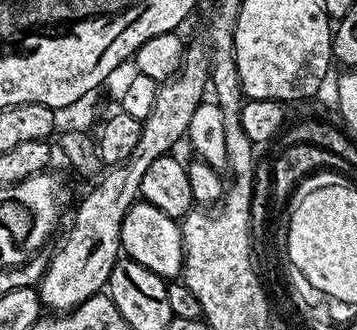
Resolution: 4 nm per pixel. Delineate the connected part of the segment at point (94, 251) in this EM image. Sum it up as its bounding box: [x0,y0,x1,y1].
[39,47,211,314]

